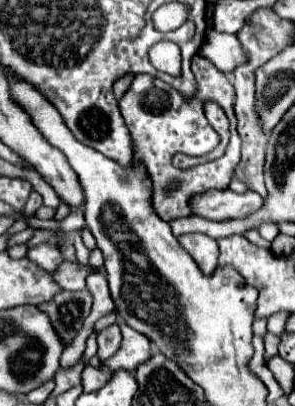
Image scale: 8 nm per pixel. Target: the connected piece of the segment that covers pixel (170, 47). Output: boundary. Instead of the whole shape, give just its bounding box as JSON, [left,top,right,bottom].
[149,40,181,76]

